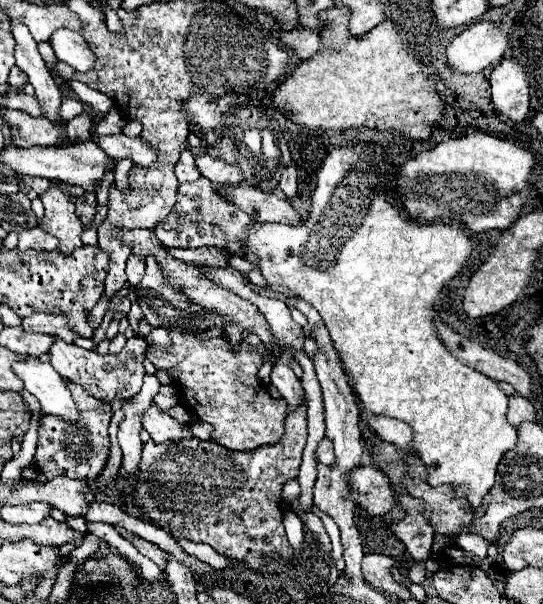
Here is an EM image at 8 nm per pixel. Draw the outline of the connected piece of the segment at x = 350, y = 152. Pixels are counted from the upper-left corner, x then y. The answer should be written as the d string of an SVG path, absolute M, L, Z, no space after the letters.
M364 141L340 147L332 151L332 163L322 163L318 171L308 219L296 227L256 223L244 247L258 255L257 268L270 286L294 289L322 315L364 407L378 415L402 419L414 429L414 447L426 465L428 483L434 487L450 483L460 493L466 491L468 501L480 507L482 497L492 489L498 463L506 451L516 447L518 433L506 419L508 395L498 387L498 381L452 357L436 333L436 325L442 321L444 289L468 267L474 243L460 225L420 225L410 219L398 203L388 199L388 179L392 179L392 169L382 145Z

